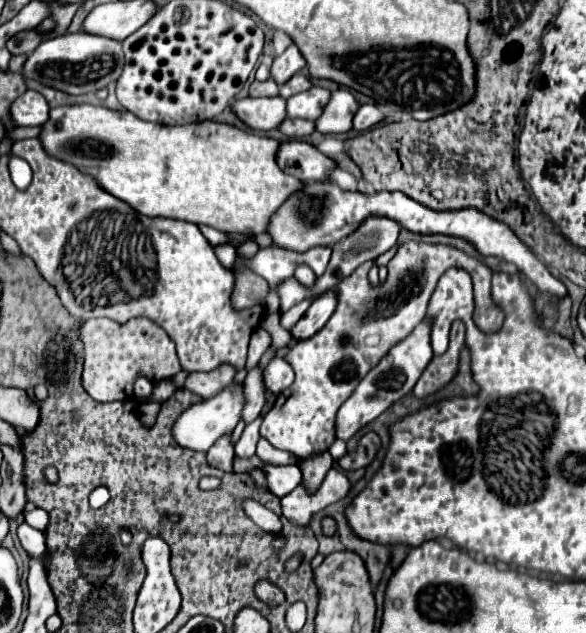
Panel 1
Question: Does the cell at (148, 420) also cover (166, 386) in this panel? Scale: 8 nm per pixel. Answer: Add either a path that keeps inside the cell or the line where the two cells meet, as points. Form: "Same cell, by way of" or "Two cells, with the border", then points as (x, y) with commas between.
Two cells, with the border (149, 400), (155, 403), (161, 403)

